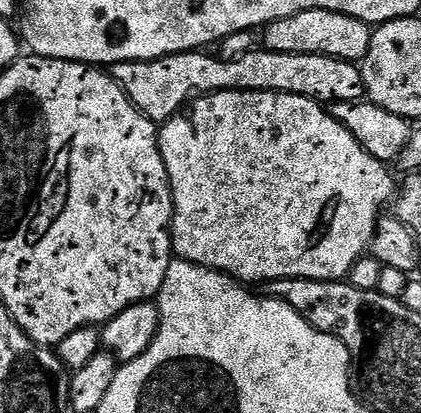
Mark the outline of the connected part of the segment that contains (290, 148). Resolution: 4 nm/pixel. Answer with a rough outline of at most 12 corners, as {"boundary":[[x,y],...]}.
{"boundary":[[316,99],[167,119],[173,254],[345,280],[391,168]]}

